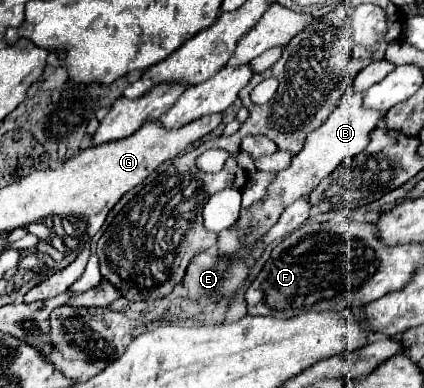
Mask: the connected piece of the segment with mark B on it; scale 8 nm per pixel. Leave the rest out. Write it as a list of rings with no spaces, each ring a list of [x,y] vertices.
[[[364,92],[344,96],[340,104],[334,108],[334,112],[328,116],[328,120],[306,138],[306,146],[302,148],[300,154],[292,158],[292,164],[286,170],[280,170],[276,174],[276,180],[268,186],[266,196],[258,204],[250,206],[248,210],[242,210],[238,222],[232,228],[218,234],[216,250],[220,256],[232,256],[242,246],[254,244],[262,234],[270,230],[270,226],[280,218],[286,206],[290,206],[294,200],[302,196],[308,196],[322,182],[322,178],[334,172],[346,158],[356,156],[368,146],[370,132],[378,126],[384,114],[380,110],[366,110],[366,106],[362,106],[362,94]]]

